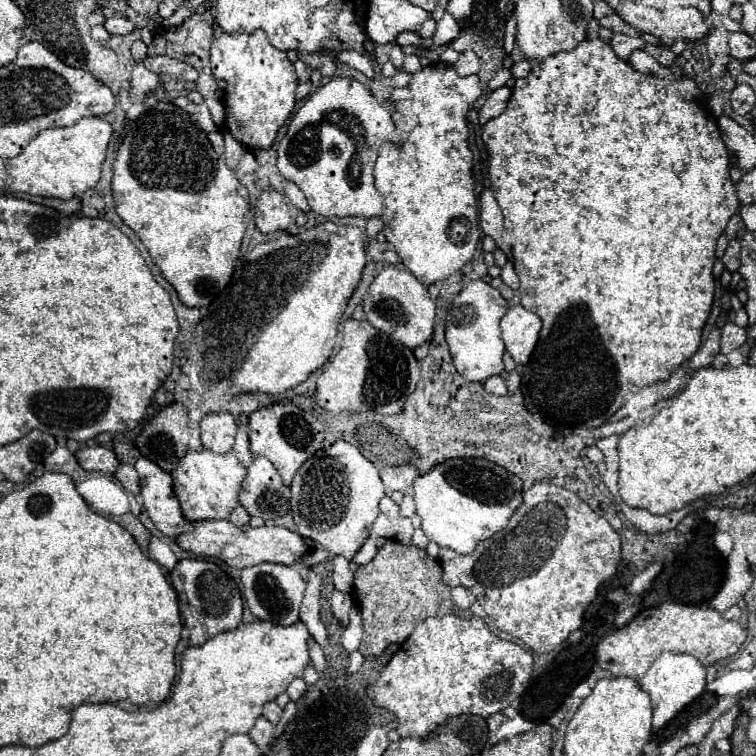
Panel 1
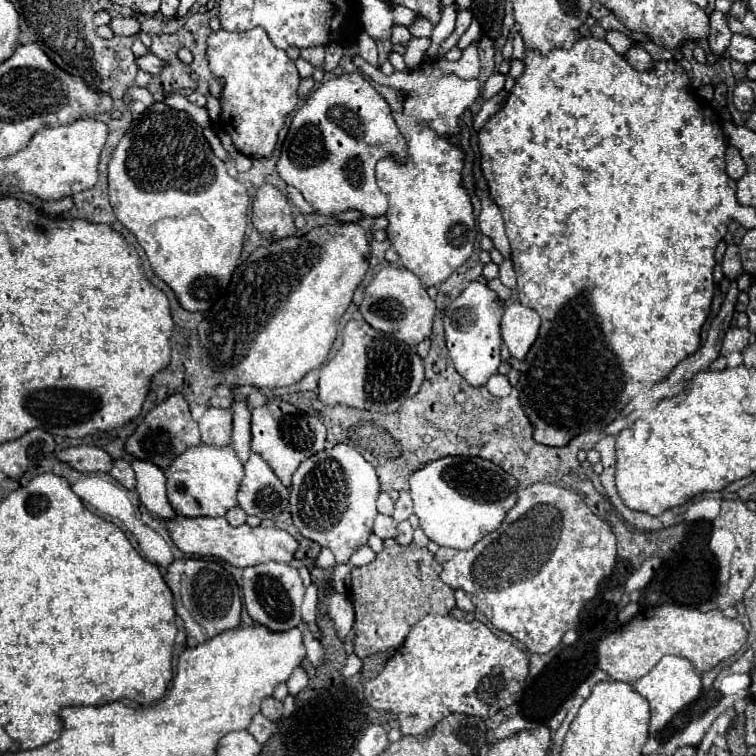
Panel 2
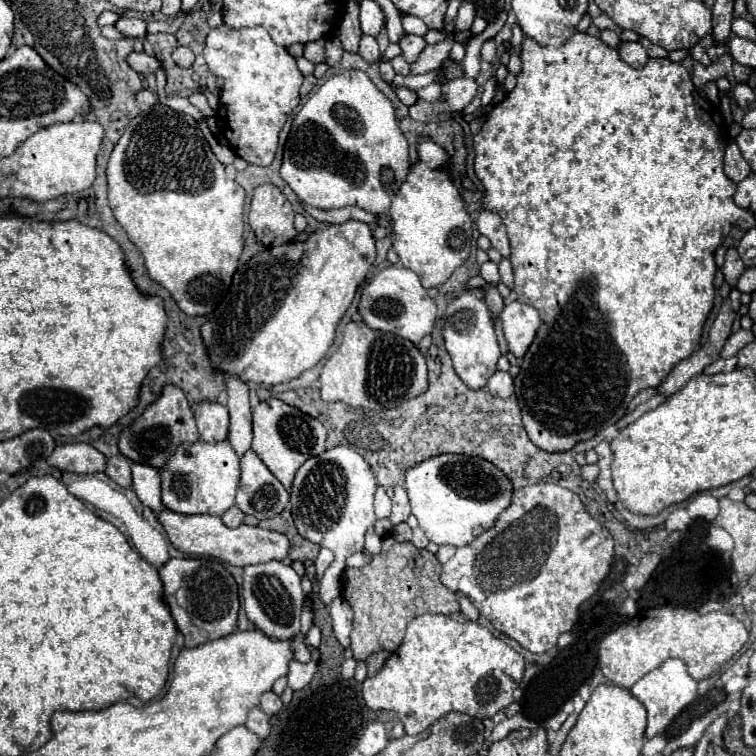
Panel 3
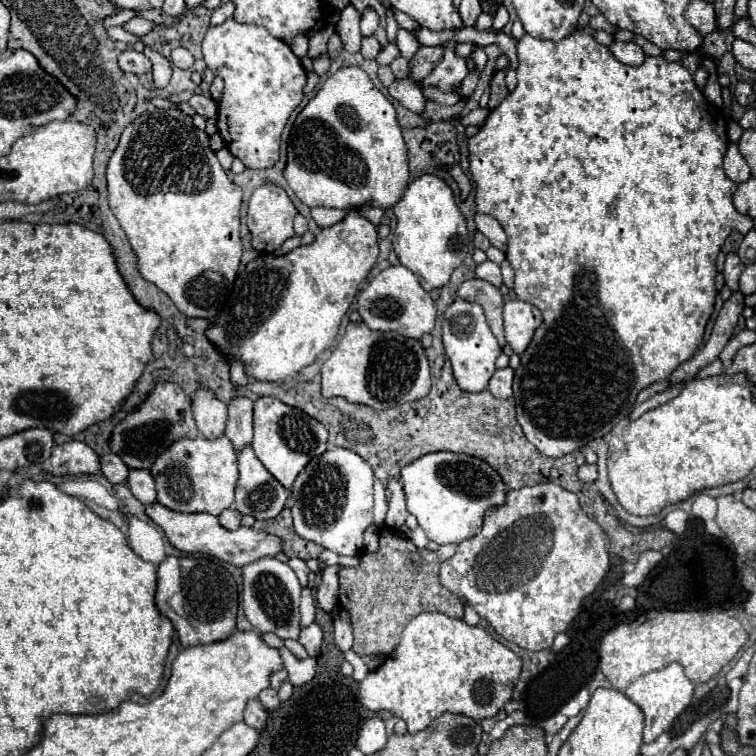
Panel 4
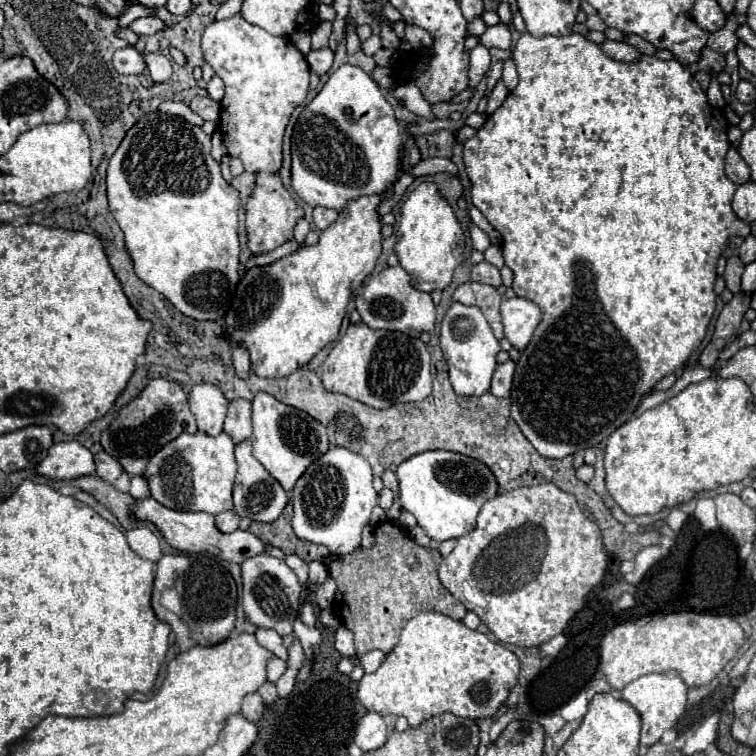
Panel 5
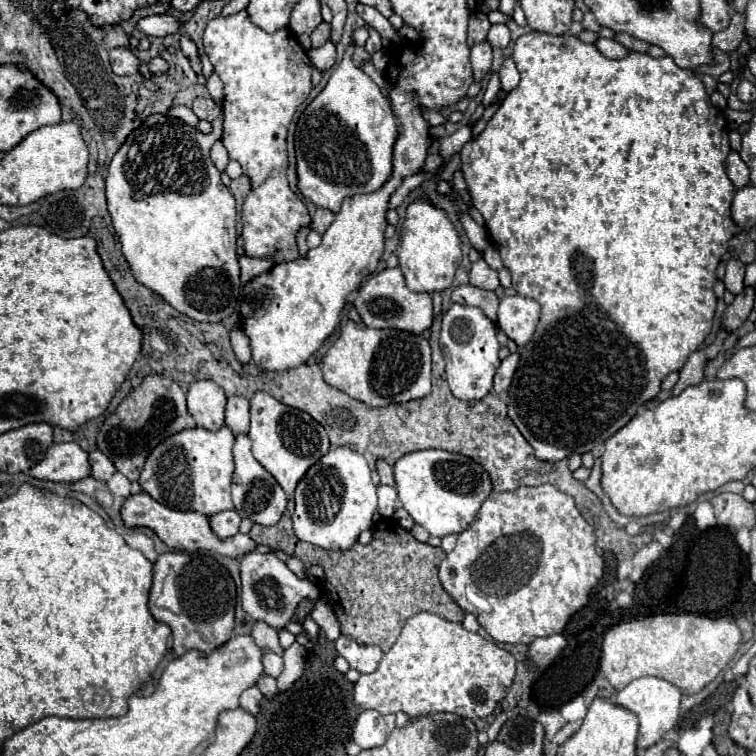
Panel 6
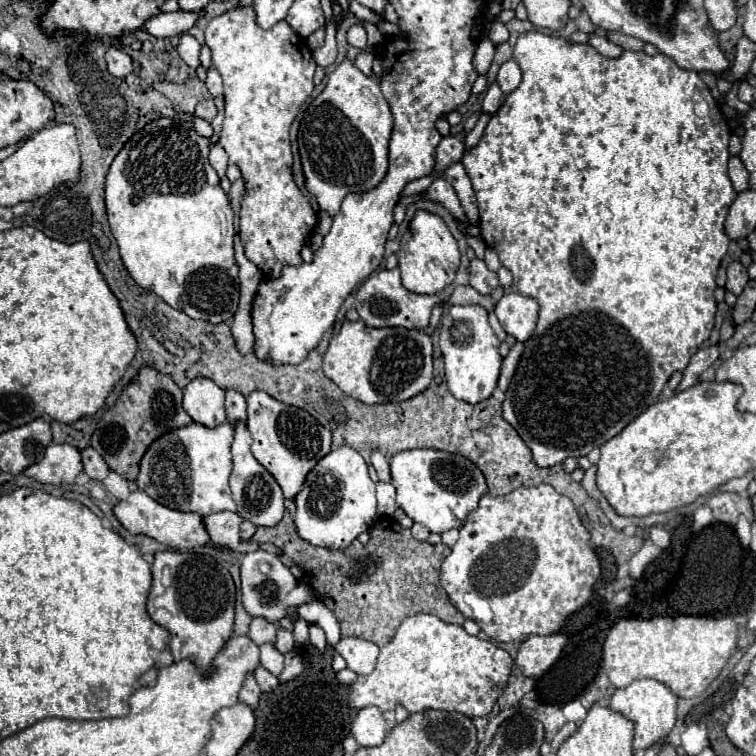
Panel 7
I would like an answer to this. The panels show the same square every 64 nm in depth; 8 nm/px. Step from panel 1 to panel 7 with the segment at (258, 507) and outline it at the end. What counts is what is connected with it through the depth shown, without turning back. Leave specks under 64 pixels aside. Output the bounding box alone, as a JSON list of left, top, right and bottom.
[230,422,284,526]

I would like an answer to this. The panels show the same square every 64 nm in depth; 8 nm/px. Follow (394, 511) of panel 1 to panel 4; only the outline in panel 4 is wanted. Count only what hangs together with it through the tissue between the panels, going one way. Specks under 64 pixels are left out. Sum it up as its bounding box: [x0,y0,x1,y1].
[374,480,388,526]

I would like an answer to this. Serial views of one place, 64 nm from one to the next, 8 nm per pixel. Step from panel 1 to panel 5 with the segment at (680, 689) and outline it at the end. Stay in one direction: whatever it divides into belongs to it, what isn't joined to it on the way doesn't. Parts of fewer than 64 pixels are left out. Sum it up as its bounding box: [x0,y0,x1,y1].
[620,672,686,746]

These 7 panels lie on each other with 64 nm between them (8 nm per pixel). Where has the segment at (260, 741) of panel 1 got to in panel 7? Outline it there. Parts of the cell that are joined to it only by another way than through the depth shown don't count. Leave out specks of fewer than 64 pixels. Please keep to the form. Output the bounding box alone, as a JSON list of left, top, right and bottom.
[240,672,260,708]

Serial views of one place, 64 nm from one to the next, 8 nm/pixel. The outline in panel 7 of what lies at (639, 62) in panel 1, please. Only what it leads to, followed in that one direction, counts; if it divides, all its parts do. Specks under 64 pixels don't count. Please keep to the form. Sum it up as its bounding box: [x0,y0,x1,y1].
[588,34,622,58]

